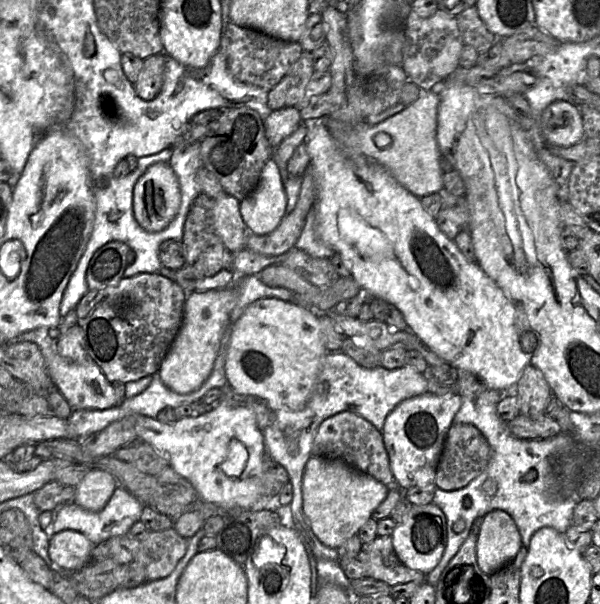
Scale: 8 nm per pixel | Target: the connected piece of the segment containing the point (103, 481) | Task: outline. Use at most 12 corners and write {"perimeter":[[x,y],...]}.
{"perimeter":[[92,468],[77,484],[75,503],[101,511],[116,478]]}

